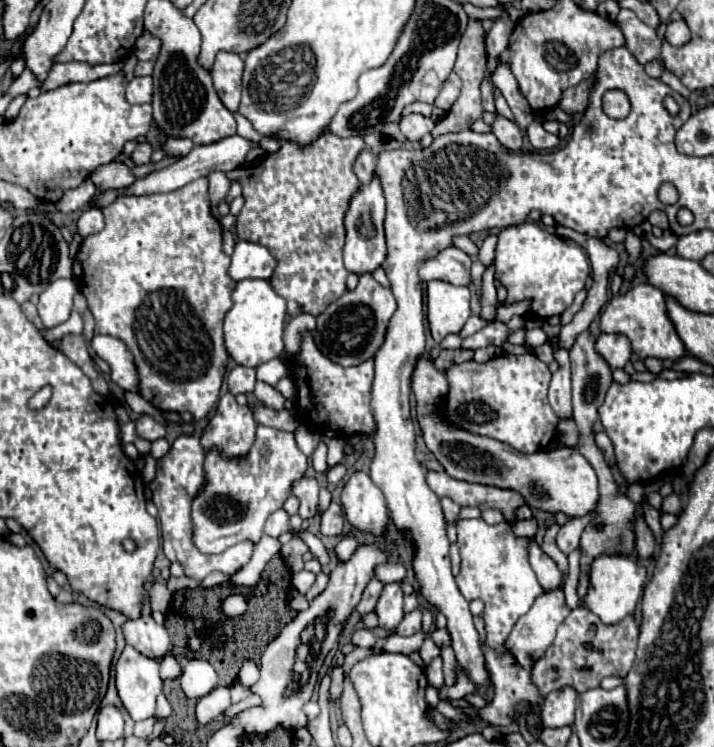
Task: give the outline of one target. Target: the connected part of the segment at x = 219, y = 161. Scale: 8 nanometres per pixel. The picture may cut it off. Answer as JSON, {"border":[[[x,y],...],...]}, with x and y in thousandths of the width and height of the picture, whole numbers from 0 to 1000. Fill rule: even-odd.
{"border":[[[322,182],[322,185],[314,185],[311,190],[300,190],[294,195],[272,195],[272,201],[246,214],[244,220],[238,220],[235,225],[230,228],[221,228],[221,230],[213,230],[210,236],[204,238],[193,238],[188,241],[182,249],[174,249],[174,252],[162,252],[162,254],[143,254],[137,257],[132,265],[129,265],[129,276],[132,278],[146,278],[151,276],[154,270],[160,270],[165,262],[204,262],[204,260],[227,260],[227,257],[241,257],[241,254],[249,254],[255,249],[261,249],[263,244],[275,241],[275,238],[283,238],[300,228],[311,228],[311,230],[322,230],[328,225],[333,225],[339,217],[342,217],[342,209],[350,203],[350,198],[359,198],[361,193],[359,190],[350,190],[345,185],[336,185],[336,182]]]}

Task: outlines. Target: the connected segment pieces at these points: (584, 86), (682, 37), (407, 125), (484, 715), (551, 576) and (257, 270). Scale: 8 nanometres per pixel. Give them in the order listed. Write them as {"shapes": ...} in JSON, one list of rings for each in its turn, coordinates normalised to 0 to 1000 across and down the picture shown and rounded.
{"shapes":[[[[821,107],[821,110],[812,110],[810,115],[793,118],[784,137],[782,137],[782,145],[787,145],[793,153],[818,150],[821,142],[824,142],[824,126],[826,126],[829,110],[832,107]]],[[[958,27],[952,29],[938,29],[936,37],[933,37],[933,54],[941,59],[941,62],[955,62],[966,54],[966,37]]],[[[574,153],[569,158],[563,158],[560,163],[560,177],[574,187],[574,190],[588,190],[594,179],[605,177],[608,163],[605,158],[594,158],[588,153]]],[[[681,862],[675,865],[675,870],[678,870],[678,881],[681,881],[681,894],[686,897],[686,908],[692,916],[692,934],[689,934],[689,940],[683,940],[678,948],[669,950],[669,961],[683,967],[686,972],[711,972],[717,967],[720,945],[725,940],[746,940],[746,936],[754,936],[754,941],[758,941],[759,938],[755,937],[761,937],[761,934],[754,921],[748,918],[739,897],[725,892],[725,902],[720,902],[720,897],[714,897],[714,892],[709,892],[709,886],[697,886],[697,876],[686,876],[686,870],[681,870]]],[[[745,726],[745,731],[742,731],[742,755],[754,771],[754,779],[759,784],[765,784],[765,790],[776,790],[787,782],[784,760],[779,758],[779,752],[768,742],[762,742],[756,736],[756,731],[751,726]]],[[[336,321],[325,337],[325,353],[319,359],[319,369],[331,378],[345,372],[375,375],[384,364],[384,356],[387,351],[370,329]]]]}

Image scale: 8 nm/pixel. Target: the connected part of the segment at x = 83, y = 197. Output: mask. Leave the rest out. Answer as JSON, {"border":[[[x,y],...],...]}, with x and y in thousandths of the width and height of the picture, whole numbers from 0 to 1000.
{"border":[[[120,238],[109,252],[101,252],[95,257],[90,257],[87,268],[78,270],[78,278],[84,284],[106,284],[106,281],[115,281],[126,265],[134,260],[134,249],[129,246],[126,238]]]}

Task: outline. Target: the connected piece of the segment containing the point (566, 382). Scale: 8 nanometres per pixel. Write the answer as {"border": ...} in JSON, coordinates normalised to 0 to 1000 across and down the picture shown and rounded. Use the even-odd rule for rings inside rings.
{"border":[[[779,469],[776,477],[779,477],[779,485],[784,487],[784,493],[782,493],[782,498],[773,501],[768,535],[770,535],[773,549],[776,549],[784,560],[801,560],[801,535],[798,535],[798,482],[796,482],[796,471],[793,471],[793,469]]]}

